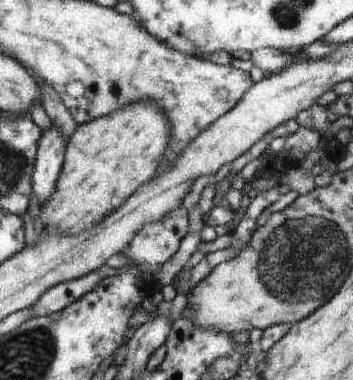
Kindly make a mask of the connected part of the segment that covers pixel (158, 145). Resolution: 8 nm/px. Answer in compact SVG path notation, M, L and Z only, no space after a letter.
M131 103L107 116L77 126L68 138L65 168L59 177L57 188L49 201L41 204L41 213L34 219L36 228L44 227L57 235L78 235L93 230L103 219L117 210L127 197L154 178L161 157L170 139L170 126L162 111L149 103Z

